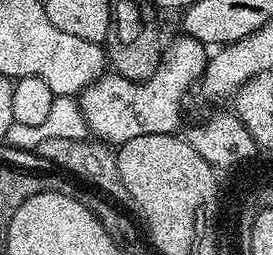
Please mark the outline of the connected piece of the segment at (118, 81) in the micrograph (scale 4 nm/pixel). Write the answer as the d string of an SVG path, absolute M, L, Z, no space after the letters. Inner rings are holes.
M180 36L164 47L155 76L145 82L132 82L123 76L106 72L81 91L81 111L89 125L90 135L106 144L120 144L148 134L177 134L181 126L181 101L205 70L207 47L204 42Z

